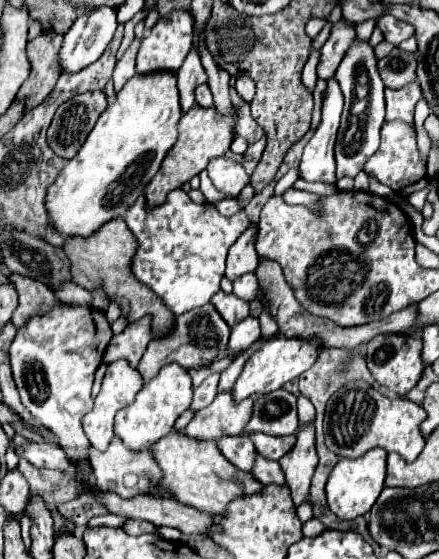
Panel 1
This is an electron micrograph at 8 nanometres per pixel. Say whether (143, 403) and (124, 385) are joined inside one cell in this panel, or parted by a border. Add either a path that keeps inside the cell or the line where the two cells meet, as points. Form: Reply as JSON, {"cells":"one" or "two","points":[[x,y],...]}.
{"cells":"two","points":[[115,435],[114,424],[116,414],[122,408],[125,408],[128,404],[131,404],[134,401],[136,394],[142,389],[142,386],[145,383]]}

